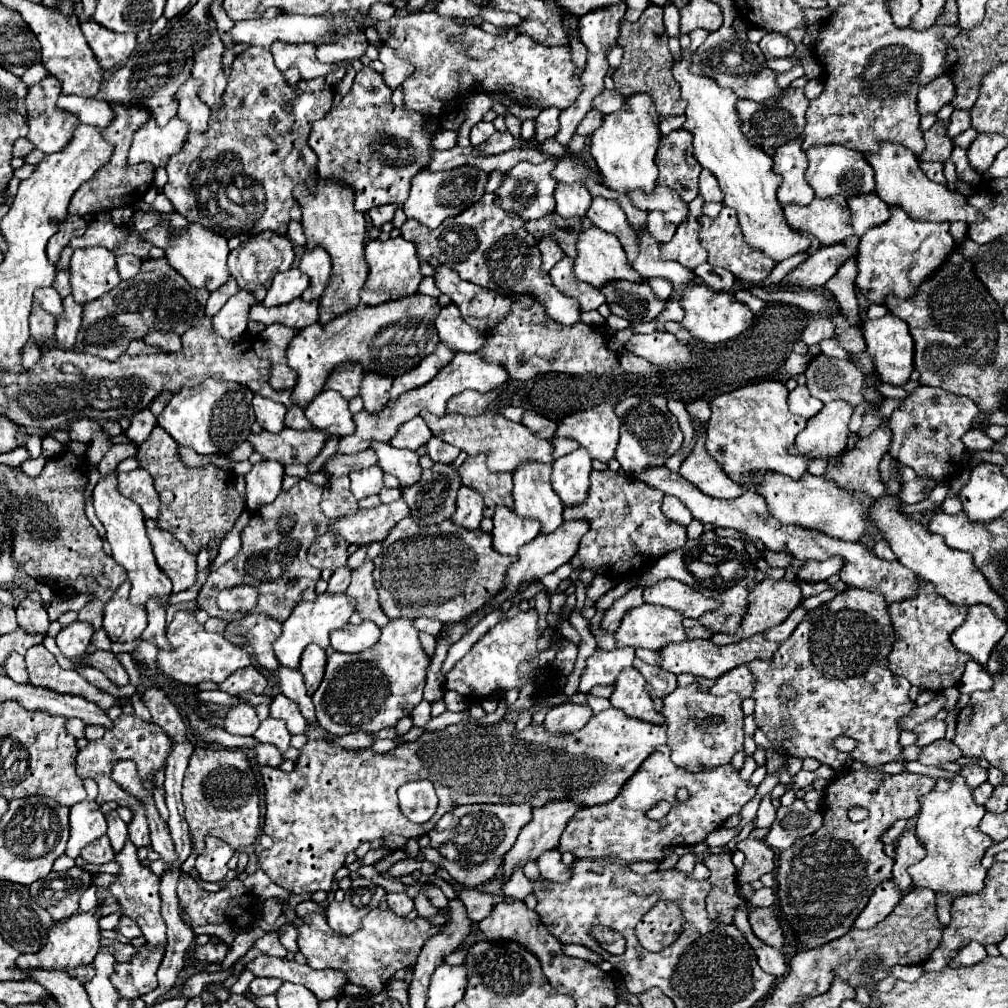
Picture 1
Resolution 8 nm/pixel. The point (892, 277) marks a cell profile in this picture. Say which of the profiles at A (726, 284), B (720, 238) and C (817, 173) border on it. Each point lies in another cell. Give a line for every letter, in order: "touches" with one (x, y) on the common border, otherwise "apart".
A: apart
B: apart
C: apart

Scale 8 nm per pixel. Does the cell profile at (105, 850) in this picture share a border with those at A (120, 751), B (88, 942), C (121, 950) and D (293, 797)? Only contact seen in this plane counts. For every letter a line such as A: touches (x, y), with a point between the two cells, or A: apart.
A: apart
B: apart
C: apart
D: apart

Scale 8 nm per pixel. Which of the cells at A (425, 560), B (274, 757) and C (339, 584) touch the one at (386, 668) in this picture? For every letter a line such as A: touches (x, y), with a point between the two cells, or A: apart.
A: touches (402, 617)
B: apart
C: apart

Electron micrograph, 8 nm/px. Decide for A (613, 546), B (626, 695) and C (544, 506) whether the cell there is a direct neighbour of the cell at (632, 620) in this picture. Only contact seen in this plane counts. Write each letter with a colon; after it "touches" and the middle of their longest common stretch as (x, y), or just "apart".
A: apart
B: apart
C: apart

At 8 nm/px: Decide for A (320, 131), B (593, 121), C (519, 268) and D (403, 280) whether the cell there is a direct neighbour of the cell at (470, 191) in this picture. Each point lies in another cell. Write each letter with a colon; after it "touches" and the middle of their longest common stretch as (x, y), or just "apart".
A: touches (410, 183)
B: apart
C: touches (448, 217)
D: apart

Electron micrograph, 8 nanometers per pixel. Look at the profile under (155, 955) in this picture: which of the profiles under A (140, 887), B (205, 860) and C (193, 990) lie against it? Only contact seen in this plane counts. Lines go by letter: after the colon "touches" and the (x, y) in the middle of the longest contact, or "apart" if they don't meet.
A: touches (152, 947)
B: apart
C: apart

